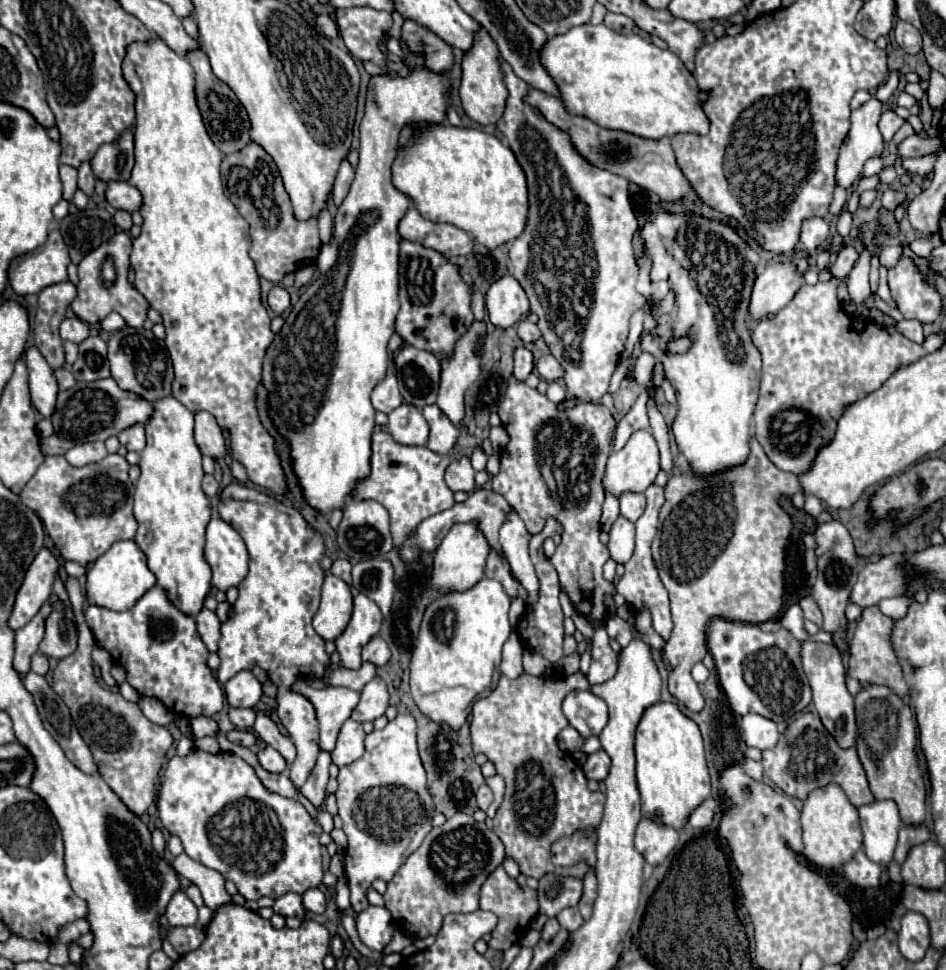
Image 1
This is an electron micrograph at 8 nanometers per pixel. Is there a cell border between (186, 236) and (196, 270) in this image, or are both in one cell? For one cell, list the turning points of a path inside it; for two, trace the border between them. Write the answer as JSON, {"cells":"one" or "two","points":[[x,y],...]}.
{"cells":"one","points":[[193,253]]}

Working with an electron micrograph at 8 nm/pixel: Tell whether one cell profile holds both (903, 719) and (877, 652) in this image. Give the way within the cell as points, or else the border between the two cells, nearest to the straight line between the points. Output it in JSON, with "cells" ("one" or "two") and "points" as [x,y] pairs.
{"cells":"two","points":[[862,686],[880,685],[888,687],[891,691],[896,693],[898,697],[901,698]]}

